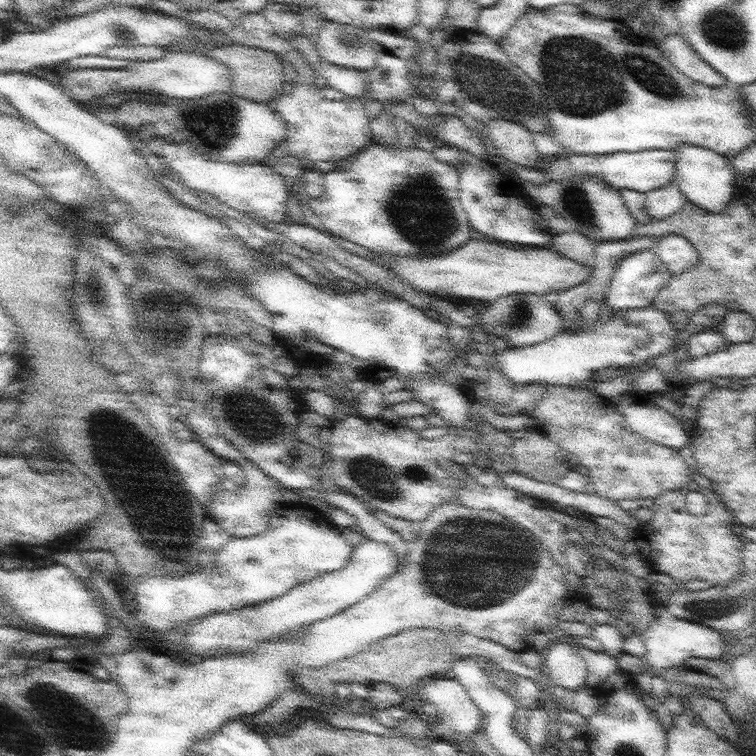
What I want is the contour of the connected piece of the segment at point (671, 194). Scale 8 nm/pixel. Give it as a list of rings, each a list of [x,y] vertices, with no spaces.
[[[674,180],[664,188],[647,193],[646,210],[652,221],[662,220],[680,210],[686,201],[686,195]]]

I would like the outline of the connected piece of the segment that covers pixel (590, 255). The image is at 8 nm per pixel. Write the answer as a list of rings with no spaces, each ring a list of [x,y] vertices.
[[[560,232],[555,233],[552,248],[559,254],[572,258],[580,264],[594,268],[596,260],[596,248],[590,238],[586,238],[580,232]]]

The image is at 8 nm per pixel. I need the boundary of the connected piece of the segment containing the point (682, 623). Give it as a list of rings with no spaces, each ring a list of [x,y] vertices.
[[[666,607],[656,615],[650,626],[643,632],[643,639],[647,647],[645,654],[644,672],[657,679],[662,670],[682,666],[686,660],[692,658],[720,659],[728,653],[729,642],[724,634],[711,626],[704,626],[699,622],[690,622],[674,616]]]

